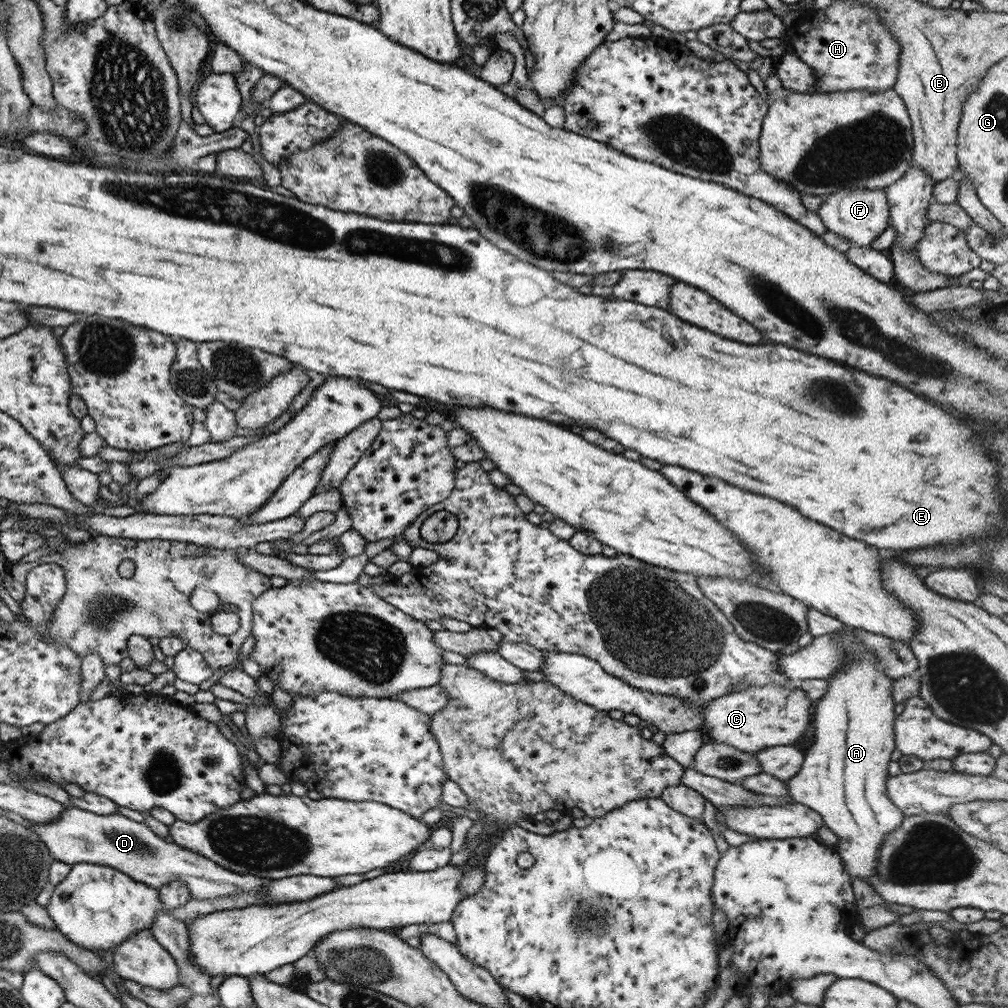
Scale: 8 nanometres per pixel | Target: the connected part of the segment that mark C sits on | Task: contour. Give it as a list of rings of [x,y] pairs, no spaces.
[[[765,684],[741,688],[711,700],[700,717],[702,729],[715,742],[755,754],[772,747],[793,745],[803,738],[812,723],[812,708],[813,702],[798,686]]]

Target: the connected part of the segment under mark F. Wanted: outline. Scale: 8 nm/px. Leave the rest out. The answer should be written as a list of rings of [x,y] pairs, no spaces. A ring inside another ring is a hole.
[[[853,187],[823,196],[815,213],[828,232],[845,238],[853,247],[869,248],[871,242],[889,226],[889,210],[884,189],[879,187]]]

